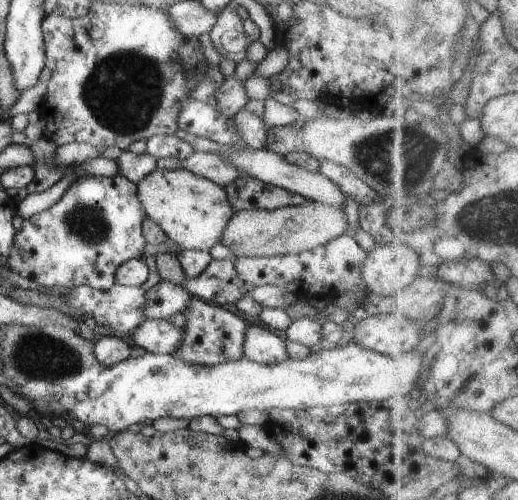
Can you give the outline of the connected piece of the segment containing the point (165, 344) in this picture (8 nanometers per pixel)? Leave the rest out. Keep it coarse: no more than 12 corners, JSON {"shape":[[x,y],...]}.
{"shape":[[147,319],[128,341],[152,354],[174,354],[185,329]]}

